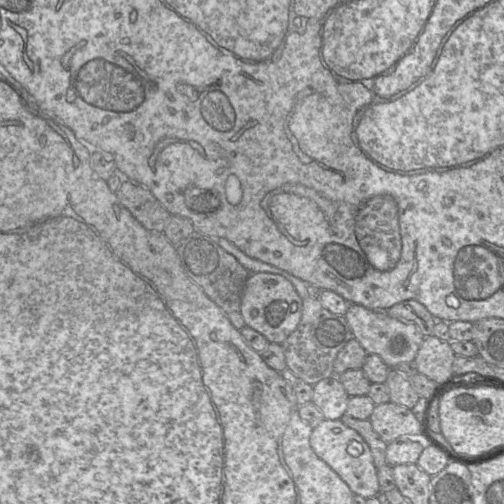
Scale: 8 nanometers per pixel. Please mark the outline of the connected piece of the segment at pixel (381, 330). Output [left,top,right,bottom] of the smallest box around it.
[345,304,425,367]

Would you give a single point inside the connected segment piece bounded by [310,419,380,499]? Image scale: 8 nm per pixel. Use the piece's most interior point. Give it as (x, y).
(342, 448)

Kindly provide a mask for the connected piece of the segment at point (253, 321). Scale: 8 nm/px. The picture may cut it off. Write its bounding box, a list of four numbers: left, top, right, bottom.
[241,273,303,343]

